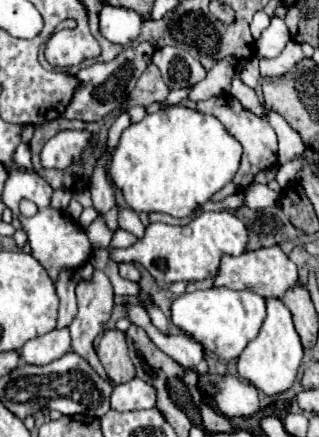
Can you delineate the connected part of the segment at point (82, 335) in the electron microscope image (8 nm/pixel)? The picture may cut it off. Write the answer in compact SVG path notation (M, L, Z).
M94 270L92 280L80 280L80 282L78 282L78 286L76 286L76 298L78 298L78 314L76 314L76 318L72 320L72 324L70 324L72 350L74 350L76 354L84 356L84 358L90 362L90 366L92 366L100 376L106 378L106 372L104 372L102 364L98 362L92 344L94 344L94 338L104 332L104 324L110 320L110 312L112 312L112 308L114 308L114 288L112 288L108 276L106 276L102 270Z

